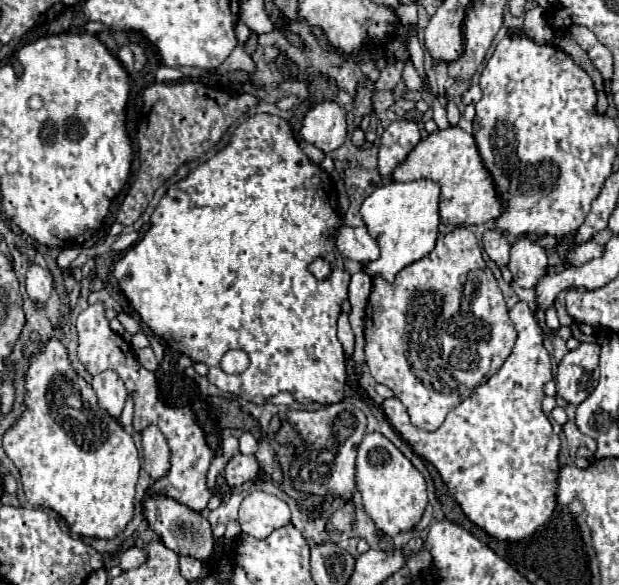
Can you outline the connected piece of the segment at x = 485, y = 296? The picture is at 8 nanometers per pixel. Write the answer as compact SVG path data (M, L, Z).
M455 227L447 235L439 235L435 249L427 257L423 257L423 259L407 265L403 271L399 271L397 277L395 277L395 283L387 283L383 279L373 279L373 289L371 289L369 305L367 305L365 313L367 313L365 315L365 341L367 341L365 343L365 361L367 361L367 367L369 367L369 371L371 371L371 375L375 377L377 383L387 385L395 393L395 397L401 399L401 403L405 405L405 409L407 409L407 413L411 417L411 423L417 425L423 431L439 429L443 425L443 419L447 417L447 413L451 409L455 409L459 403L463 403L471 395L471 391L475 387L483 385L491 375L495 375L499 371L499 367L505 363L505 359L511 355L513 343L517 339L517 331L515 331L515 327L513 327L513 323L511 323L511 319L507 315L507 305L505 305L503 293L501 293L493 273L487 269L487 265L483 261L479 241L465 227Z

